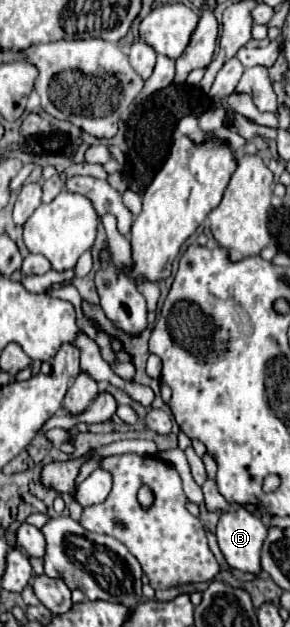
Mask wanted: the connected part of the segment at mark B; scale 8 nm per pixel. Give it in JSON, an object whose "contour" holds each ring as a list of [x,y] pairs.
{"contour":[[[245,509],[223,513],[217,523],[217,543],[225,561],[243,573],[259,575],[259,555],[263,541],[267,539],[267,527],[255,515]]]}

